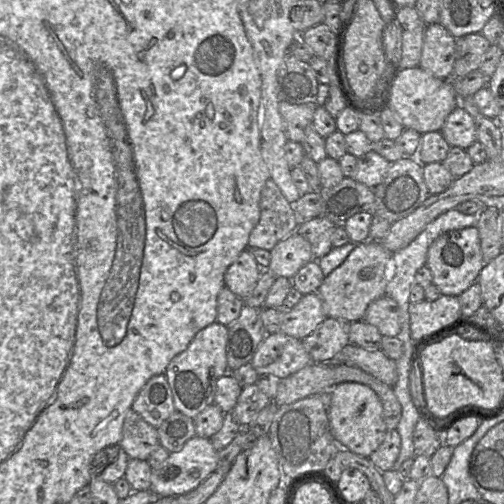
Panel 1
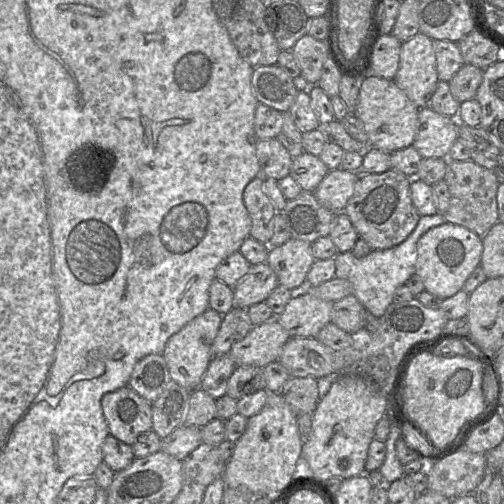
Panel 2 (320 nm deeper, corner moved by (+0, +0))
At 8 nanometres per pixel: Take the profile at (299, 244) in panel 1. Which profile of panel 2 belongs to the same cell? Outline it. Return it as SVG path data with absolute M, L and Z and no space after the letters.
M268 263L251 265L248 273L233 287L234 307L248 309L263 302L278 285L277 276Z

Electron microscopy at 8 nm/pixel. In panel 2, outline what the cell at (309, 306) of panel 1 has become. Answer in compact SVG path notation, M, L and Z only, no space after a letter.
M274 317L253 326L244 339L233 342L229 354L237 366L264 367L278 361L290 338L289 333Z

